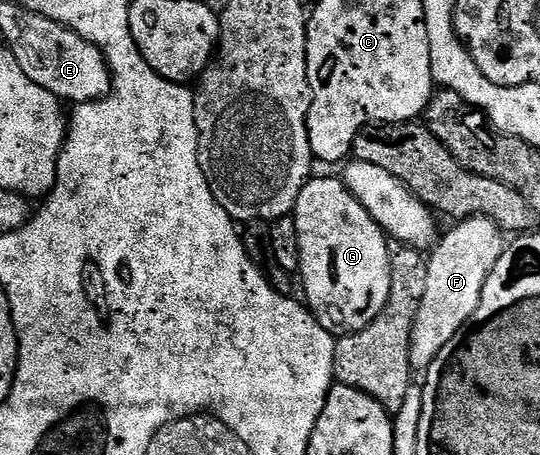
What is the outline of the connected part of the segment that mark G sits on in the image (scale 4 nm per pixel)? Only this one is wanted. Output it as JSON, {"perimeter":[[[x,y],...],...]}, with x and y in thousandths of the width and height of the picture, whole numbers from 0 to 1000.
{"perimeter":[[[596,387],[576,391],[556,418],[556,435],[541,468],[548,488],[548,514],[556,532],[556,567],[552,598],[559,607],[556,633],[567,640],[563,653],[576,690],[607,725],[613,741],[648,738],[656,730],[674,725],[693,705],[696,690],[711,681],[711,664],[719,664],[719,646],[726,629],[722,600],[722,536],[707,499],[694,488],[667,453],[667,444],[641,415],[631,393],[609,396]]]}

